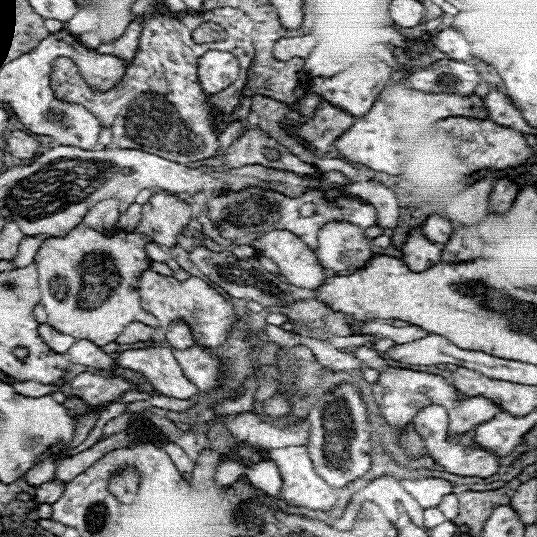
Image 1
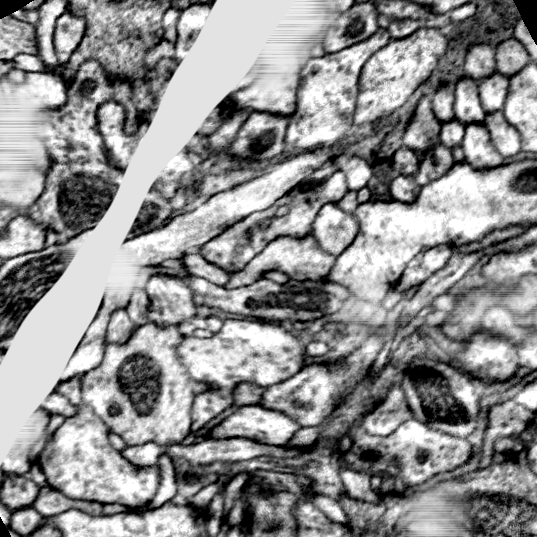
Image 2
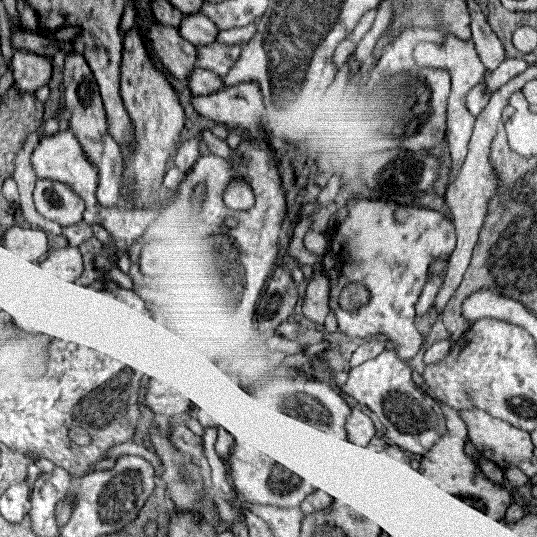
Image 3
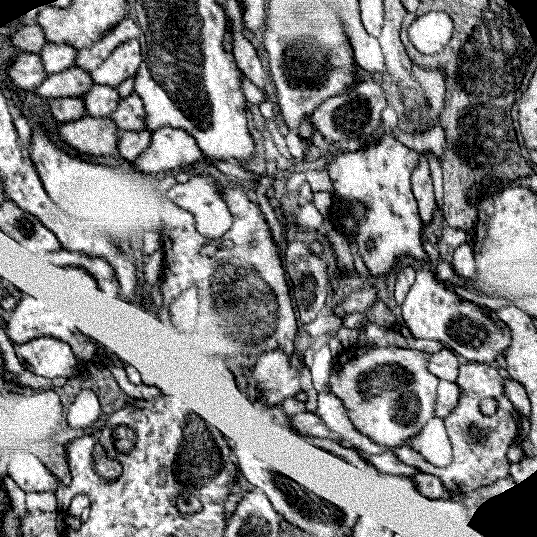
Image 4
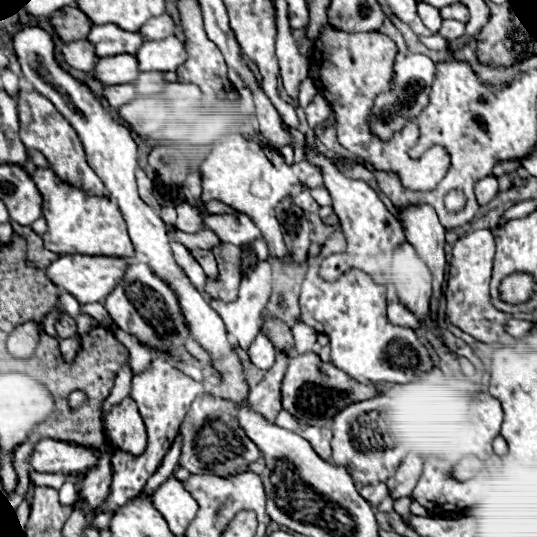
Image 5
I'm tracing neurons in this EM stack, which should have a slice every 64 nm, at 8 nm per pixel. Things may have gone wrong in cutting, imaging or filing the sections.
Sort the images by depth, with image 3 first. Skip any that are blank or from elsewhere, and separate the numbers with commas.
3, 4, 1, 2, 5

